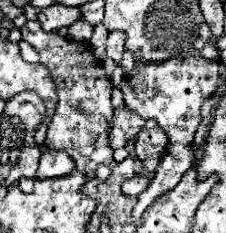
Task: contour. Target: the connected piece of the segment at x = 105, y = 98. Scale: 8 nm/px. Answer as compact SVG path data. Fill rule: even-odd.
M28 21L22 29L22 39L28 41L40 55L40 63L48 67L52 73L52 81L58 91L58 107L52 115L52 121L46 131L46 147L56 151L66 151L74 161L80 173L96 171L98 165L112 163L112 149L108 145L108 133L112 127L114 109L110 105L112 85L100 65L82 67L80 49L84 45L76 45L76 41L68 37L60 37L58 33L48 33L42 29L34 29L34 21Z

